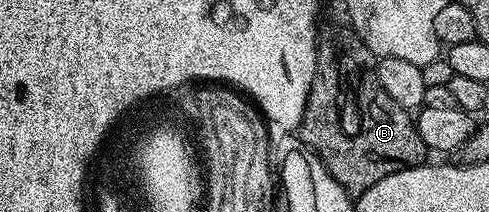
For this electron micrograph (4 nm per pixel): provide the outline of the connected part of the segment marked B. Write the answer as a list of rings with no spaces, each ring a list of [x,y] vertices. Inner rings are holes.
[[[331,25],[317,37],[317,63],[315,78],[309,91],[303,122],[299,124],[297,137],[300,137],[317,156],[323,160],[323,169],[346,193],[358,195],[369,191],[381,179],[402,169],[412,169],[428,160],[427,144],[415,126],[415,117],[402,109],[389,95],[375,74],[377,58],[371,49],[359,38],[354,29],[343,25]]]

